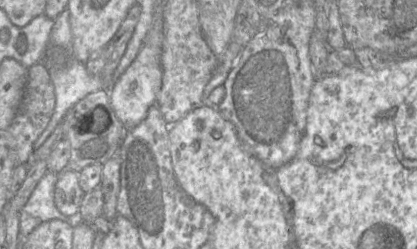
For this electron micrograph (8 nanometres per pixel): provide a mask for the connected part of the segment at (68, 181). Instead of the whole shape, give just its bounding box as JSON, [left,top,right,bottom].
[54,168,84,218]

